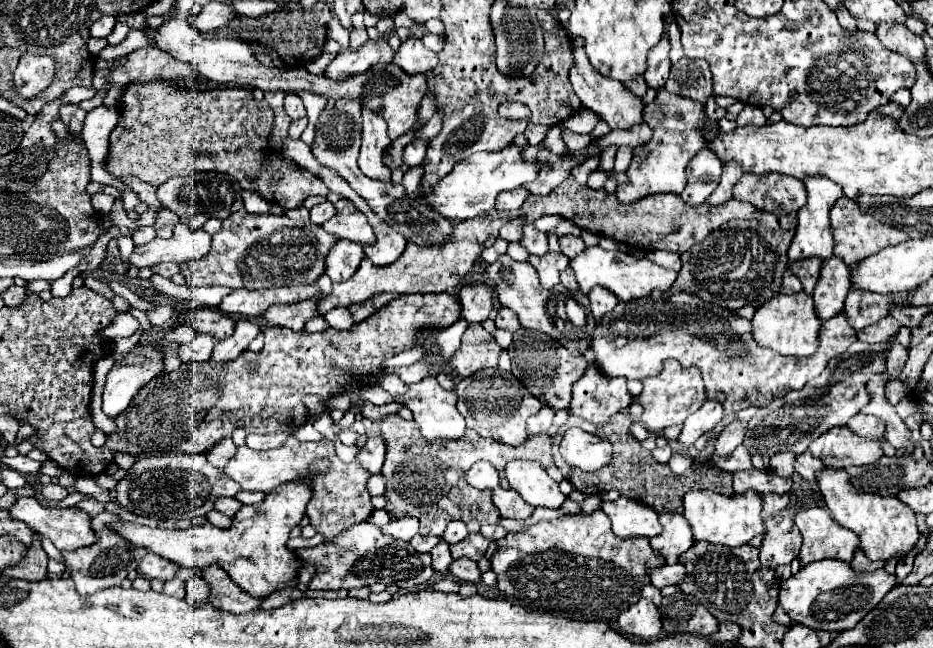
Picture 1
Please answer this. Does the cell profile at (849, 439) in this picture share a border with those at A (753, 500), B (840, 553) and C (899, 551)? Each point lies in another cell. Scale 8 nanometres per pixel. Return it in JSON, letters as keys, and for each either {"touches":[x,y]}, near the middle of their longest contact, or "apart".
{"A":"apart","B":"apart","C":{"touches":[834,468]}}

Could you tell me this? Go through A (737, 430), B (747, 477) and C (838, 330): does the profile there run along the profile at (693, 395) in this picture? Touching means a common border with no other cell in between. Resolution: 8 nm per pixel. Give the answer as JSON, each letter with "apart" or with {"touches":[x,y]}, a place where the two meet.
{"A":"apart","B":"apart","C":{"touches":[684,367]}}

